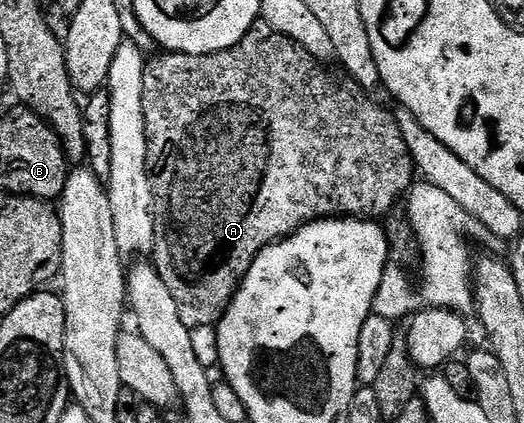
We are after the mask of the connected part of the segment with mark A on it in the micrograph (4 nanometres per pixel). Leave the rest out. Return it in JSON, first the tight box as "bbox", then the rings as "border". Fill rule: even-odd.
{"bbox":[143,24,415,331],"border":[[[261,24],[261,25],[258,25],[258,26],[257,26],[257,27],[256,27],[256,28],[254,28],[254,29],[251,29],[251,30],[249,30],[249,31],[248,31],[248,32],[247,32],[247,36],[243,36],[243,40],[239,40],[239,44],[235,44],[235,45],[234,45],[234,46],[232,46],[232,47],[231,47],[231,49],[230,49],[230,50],[223,50],[223,51],[221,51],[221,53],[220,53],[220,54],[215,54],[215,55],[212,55],[212,54],[179,54],[179,53],[176,53],[176,52],[165,52],[165,53],[162,53],[162,55],[163,55],[163,56],[162,56],[162,58],[157,58],[157,57],[158,57],[158,56],[153,56],[153,57],[150,57],[150,58],[149,58],[149,59],[148,59],[148,62],[147,62],[147,65],[146,65],[146,67],[145,67],[145,75],[144,75],[144,76],[143,76],[143,112],[144,112],[144,113],[145,113],[145,131],[146,131],[146,132],[147,132],[147,172],[148,172],[148,173],[149,173],[149,183],[150,183],[150,184],[151,184],[151,192],[152,192],[152,193],[153,193],[153,219],[154,219],[154,220],[155,220],[155,224],[156,224],[156,225],[157,225],[157,226],[158,226],[158,227],[159,227],[159,228],[162,228],[162,230],[161,230],[161,231],[158,231],[158,234],[157,234],[157,242],[158,242],[158,243],[160,243],[160,245],[162,245],[162,244],[163,244],[163,245],[165,245],[165,251],[163,251],[163,252],[162,252],[162,254],[161,254],[161,255],[159,255],[159,254],[160,254],[160,253],[158,253],[158,254],[157,254],[157,255],[156,255],[156,258],[157,258],[157,257],[158,257],[158,258],[157,258],[157,259],[156,259],[156,258],[155,258],[155,265],[156,265],[156,267],[157,267],[157,270],[158,270],[158,271],[159,271],[159,272],[160,272],[160,273],[161,273],[161,279],[162,279],[162,280],[163,280],[163,284],[167,284],[167,288],[168,288],[168,289],[169,289],[169,291],[170,291],[170,292],[171,292],[171,296],[175,296],[175,304],[176,304],[176,305],[177,305],[177,307],[178,307],[178,308],[179,308],[179,320],[183,320],[183,324],[184,324],[184,325],[185,325],[185,326],[186,326],[186,328],[187,328],[187,329],[188,329],[188,330],[190,330],[190,331],[191,331],[191,330],[194,330],[194,329],[195,329],[195,328],[203,328],[203,327],[204,327],[204,326],[211,326],[211,327],[216,327],[216,325],[217,325],[217,323],[218,323],[218,322],[220,322],[220,321],[221,321],[221,316],[222,316],[222,313],[223,313],[223,312],[224,312],[224,311],[225,311],[225,309],[227,309],[227,307],[229,307],[229,304],[230,304],[230,302],[232,302],[232,300],[233,300],[233,296],[234,296],[234,294],[236,294],[236,292],[237,292],[237,287],[238,287],[238,286],[240,286],[240,284],[241,284],[241,282],[242,282],[242,281],[243,281],[243,279],[244,279],[244,278],[245,278],[245,277],[246,277],[246,276],[247,276],[247,272],[248,272],[248,271],[249,271],[249,269],[250,269],[250,268],[251,268],[251,264],[252,264],[252,263],[253,263],[253,261],[255,261],[255,259],[257,259],[257,257],[258,257],[258,256],[259,256],[259,252],[263,252],[263,251],[264,251],[264,250],[265,250],[265,249],[266,249],[266,248],[267,248],[267,247],[269,247],[269,246],[272,246],[272,245],[273,245],[273,243],[274,243],[274,242],[279,242],[279,241],[281,241],[281,239],[282,239],[282,238],[287,238],[287,237],[289,237],[289,235],[291,235],[291,234],[294,234],[294,232],[295,232],[295,231],[297,231],[297,230],[301,230],[301,229],[302,229],[302,228],[303,228],[303,227],[304,227],[304,226],[306,226],[306,225],[308,225],[308,223],[309,223],[309,222],[316,222],[316,221],[318,221],[318,220],[320,220],[320,219],[323,219],[323,218],[336,218],[336,217],[338,217],[338,216],[348,216],[348,217],[350,217],[350,218],[360,218],[360,219],[362,219],[362,220],[381,220],[381,219],[384,219],[384,217],[383,217],[383,216],[384,216],[384,214],[387,214],[387,213],[389,213],[389,212],[390,212],[390,211],[391,211],[391,210],[392,210],[392,208],[393,208],[393,205],[395,205],[395,204],[396,204],[396,202],[397,202],[397,201],[399,201],[399,200],[400,200],[400,198],[401,198],[401,201],[402,201],[402,199],[404,199],[404,198],[405,198],[405,197],[406,197],[406,195],[408,195],[408,193],[409,193],[409,191],[410,191],[410,190],[412,190],[412,189],[413,189],[413,187],[414,187],[414,185],[415,185],[415,167],[414,167],[414,165],[413,165],[413,157],[412,157],[412,156],[411,156],[411,152],[410,152],[410,151],[409,151],[409,149],[408,149],[408,148],[407,148],[407,140],[403,140],[403,132],[399,132],[399,124],[398,124],[398,123],[397,123],[397,116],[396,116],[396,113],[394,113],[394,111],[393,111],[393,110],[392,110],[392,109],[391,109],[391,110],[390,110],[390,111],[389,111],[389,110],[384,110],[384,108],[383,108],[383,107],[381,107],[381,106],[380,106],[380,104],[379,104],[379,103],[377,103],[377,102],[376,102],[376,100],[375,100],[375,99],[373,99],[373,96],[370,96],[370,95],[369,95],[369,94],[368,94],[368,93],[366,93],[366,91],[364,91],[364,90],[362,90],[362,89],[361,89],[361,87],[360,87],[360,86],[358,86],[358,85],[356,85],[356,84],[354,84],[354,83],[353,83],[353,82],[352,82],[352,81],[349,81],[349,80],[344,80],[344,81],[345,81],[345,82],[332,82],[332,80],[331,80],[331,79],[329,79],[329,78],[328,78],[328,76],[327,76],[327,75],[325,75],[325,69],[326,69],[326,67],[325,67],[325,66],[324,66],[324,65],[322,65],[322,63],[320,63],[320,62],[318,62],[318,61],[317,61],[317,59],[316,59],[316,58],[313,58],[313,57],[312,57],[312,56],[310,56],[310,55],[309,55],[309,54],[308,54],[308,53],[307,53],[307,52],[306,52],[306,51],[305,51],[305,50],[304,50],[304,48],[303,48],[303,47],[301,47],[301,46],[293,46],[293,47],[292,47],[292,49],[290,49],[290,46],[291,46],[291,43],[290,43],[290,41],[289,41],[289,39],[287,39],[287,38],[285,38],[285,37],[284,37],[284,36],[283,36],[283,35],[282,35],[282,34],[275,34],[275,33],[273,33],[273,31],[272,31],[272,30],[270,30],[270,29],[269,29],[269,27],[268,27],[268,26],[266,26],[266,25],[264,25],[264,24]],[[287,48],[288,48],[288,49],[290,49],[290,51],[291,51],[291,52],[290,52],[290,54],[289,54],[289,58],[290,58],[290,62],[289,62],[289,66],[269,66],[269,61],[271,61],[271,60],[272,60],[272,58],[273,58],[273,54],[281,54],[281,53],[283,53],[283,52],[284,52],[284,50],[285,50],[285,49],[287,49]]]}

